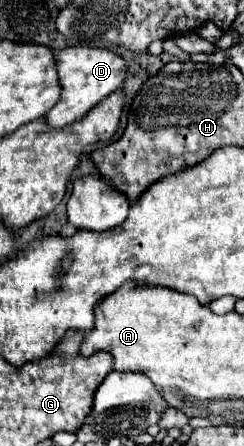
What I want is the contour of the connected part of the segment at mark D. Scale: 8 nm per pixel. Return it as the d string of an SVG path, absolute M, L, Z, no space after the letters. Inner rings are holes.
M74 46L64 48L56 54L56 68L62 84L62 96L58 104L46 114L46 122L54 128L64 128L88 114L92 106L102 102L108 94L122 88L126 78L126 62L120 54L108 48L88 48L88 46Z

